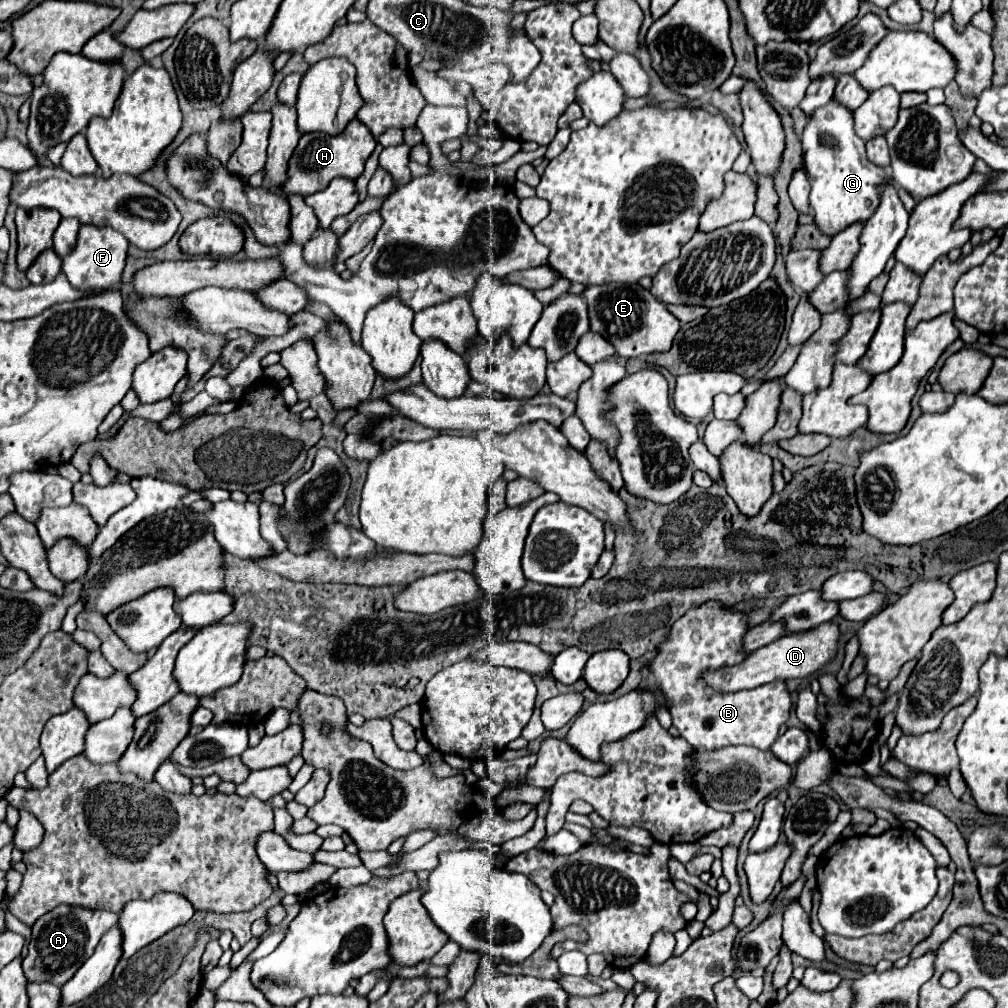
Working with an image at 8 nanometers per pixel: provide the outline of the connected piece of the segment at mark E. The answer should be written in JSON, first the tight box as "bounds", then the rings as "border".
{"bounds":[586,284,680,358],"border":[[[602,284],[588,286],[586,292],[590,330],[602,334],[622,358],[638,358],[652,352],[664,352],[672,346],[680,322],[668,312],[668,308],[656,300],[640,284]]]}

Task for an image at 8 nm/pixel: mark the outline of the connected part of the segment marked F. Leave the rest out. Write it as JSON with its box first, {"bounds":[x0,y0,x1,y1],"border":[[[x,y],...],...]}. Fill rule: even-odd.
{"bounds":[62,224,128,290],"border":[[[84,224],[78,232],[76,248],[64,258],[62,272],[80,290],[114,288],[120,282],[120,276],[122,276],[122,270],[126,264],[126,250],[128,250],[128,240],[124,234],[116,232],[110,226],[100,228],[94,224]]]}

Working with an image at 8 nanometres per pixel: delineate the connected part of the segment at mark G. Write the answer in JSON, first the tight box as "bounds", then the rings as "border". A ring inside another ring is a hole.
{"bounds":[788,98,888,236],"border":[[[832,98],[828,104],[816,108],[804,128],[802,150],[804,168],[796,168],[796,172],[792,174],[788,194],[798,212],[810,212],[810,208],[814,210],[816,224],[824,234],[834,236],[858,220],[868,220],[868,216],[876,212],[876,184],[880,184],[880,180],[888,180],[888,174],[866,158],[864,140],[856,136],[852,112],[846,106],[838,104]],[[804,170],[808,172],[808,176]]]}

